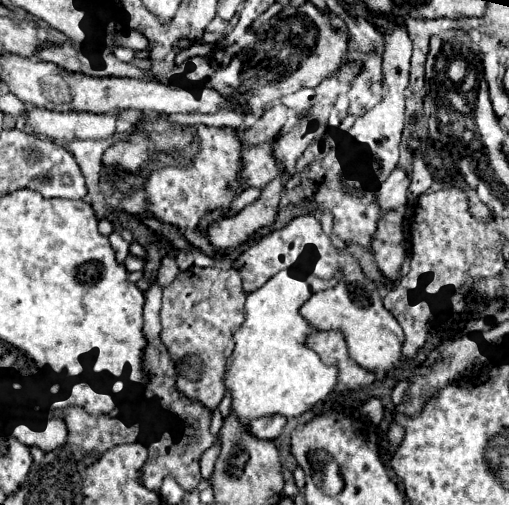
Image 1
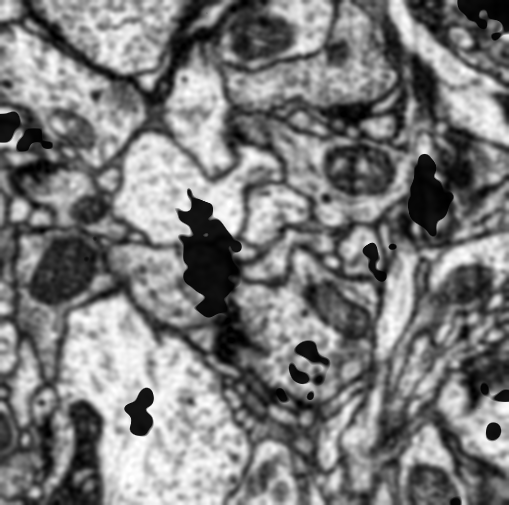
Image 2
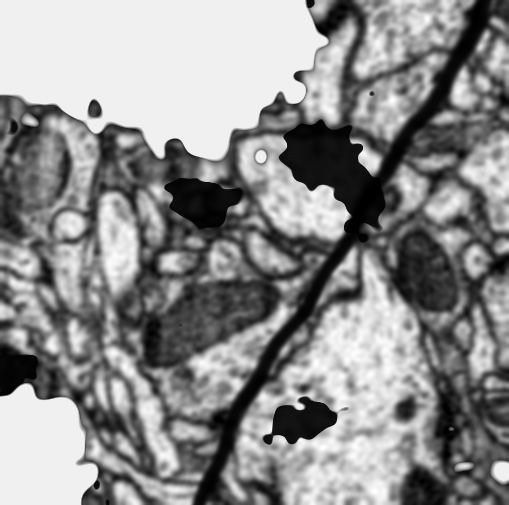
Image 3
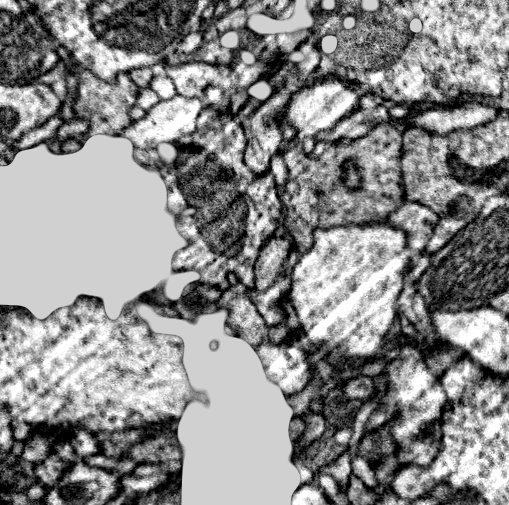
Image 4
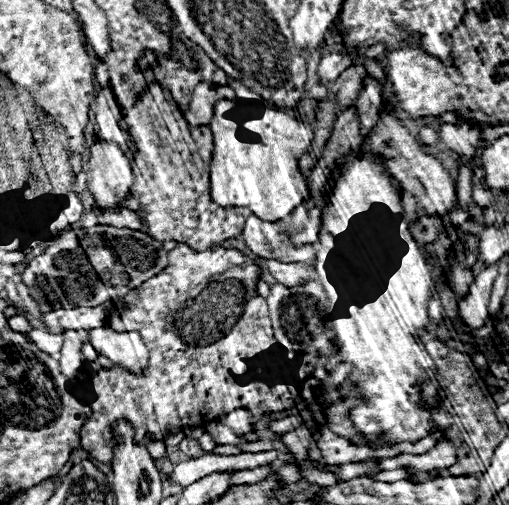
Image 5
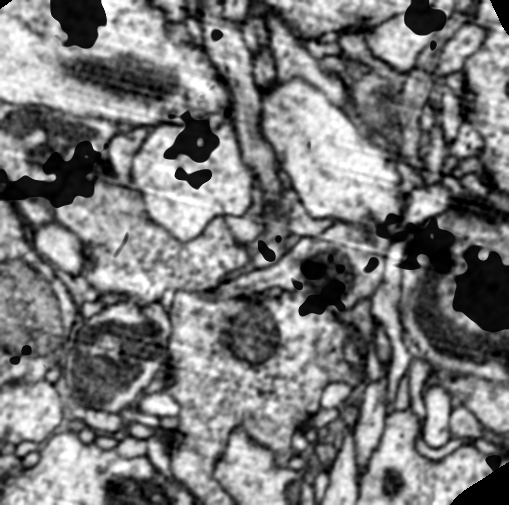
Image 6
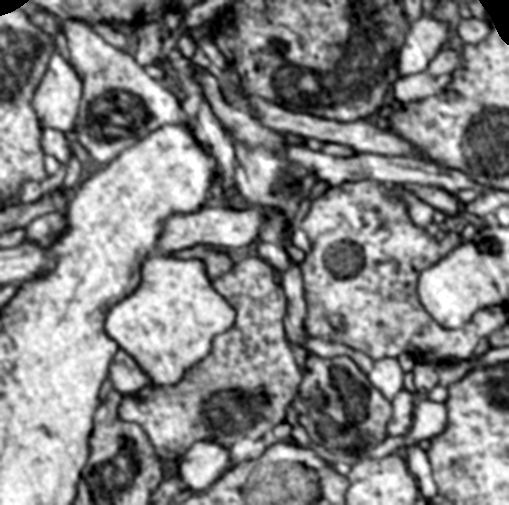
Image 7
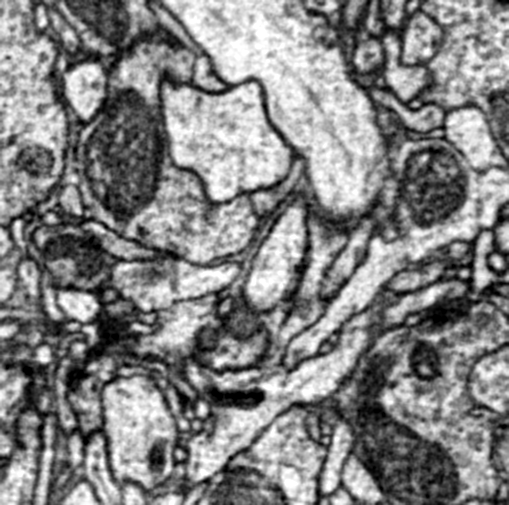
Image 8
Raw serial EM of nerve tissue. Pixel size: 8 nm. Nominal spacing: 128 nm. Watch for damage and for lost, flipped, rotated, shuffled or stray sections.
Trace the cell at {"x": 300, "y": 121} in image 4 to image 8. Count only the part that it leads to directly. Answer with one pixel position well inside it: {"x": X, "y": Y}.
{"x": 84, "y": 83}

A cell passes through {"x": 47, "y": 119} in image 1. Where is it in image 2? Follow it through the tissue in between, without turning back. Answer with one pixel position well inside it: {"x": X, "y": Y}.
{"x": 327, "y": 438}

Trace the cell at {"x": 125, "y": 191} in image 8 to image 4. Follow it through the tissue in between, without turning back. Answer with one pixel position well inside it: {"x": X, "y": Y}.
{"x": 312, "y": 196}

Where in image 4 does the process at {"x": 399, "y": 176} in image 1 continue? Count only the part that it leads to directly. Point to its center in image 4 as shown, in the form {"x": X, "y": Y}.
{"x": 437, "y": 121}

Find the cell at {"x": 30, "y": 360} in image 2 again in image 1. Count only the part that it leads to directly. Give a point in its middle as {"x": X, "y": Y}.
{"x": 52, "y": 435}

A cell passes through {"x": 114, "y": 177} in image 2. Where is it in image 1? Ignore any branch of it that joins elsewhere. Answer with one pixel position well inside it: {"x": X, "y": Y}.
{"x": 268, "y": 427}

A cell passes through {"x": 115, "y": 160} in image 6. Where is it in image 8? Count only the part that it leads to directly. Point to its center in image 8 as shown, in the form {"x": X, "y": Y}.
{"x": 204, "y": 78}

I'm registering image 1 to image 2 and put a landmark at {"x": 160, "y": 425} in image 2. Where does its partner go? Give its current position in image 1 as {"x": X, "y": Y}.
{"x": 64, "y": 294}

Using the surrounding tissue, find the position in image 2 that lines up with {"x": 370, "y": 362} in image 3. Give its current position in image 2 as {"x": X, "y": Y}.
{"x": 130, "y": 363}

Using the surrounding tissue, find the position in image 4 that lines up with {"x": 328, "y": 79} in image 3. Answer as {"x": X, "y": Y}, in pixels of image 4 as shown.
{"x": 441, "y": 329}

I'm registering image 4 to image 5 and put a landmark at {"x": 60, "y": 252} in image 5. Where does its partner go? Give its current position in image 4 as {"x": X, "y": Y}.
{"x": 280, "y": 59}

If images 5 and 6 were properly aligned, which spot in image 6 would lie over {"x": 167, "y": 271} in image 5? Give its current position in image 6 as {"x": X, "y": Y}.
{"x": 182, "y": 322}

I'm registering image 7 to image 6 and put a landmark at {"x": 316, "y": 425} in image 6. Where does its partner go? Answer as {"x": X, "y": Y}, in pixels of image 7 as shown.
{"x": 433, "y": 212}

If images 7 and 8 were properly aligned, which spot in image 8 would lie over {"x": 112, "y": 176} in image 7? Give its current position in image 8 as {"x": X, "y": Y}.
{"x": 387, "y": 159}

